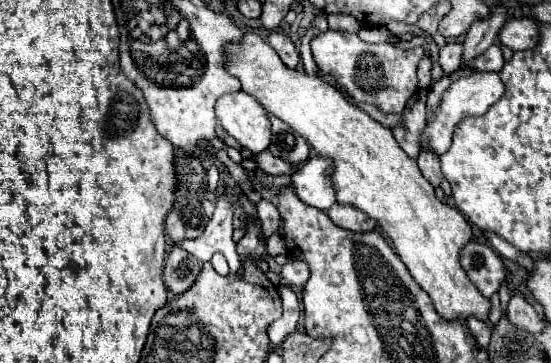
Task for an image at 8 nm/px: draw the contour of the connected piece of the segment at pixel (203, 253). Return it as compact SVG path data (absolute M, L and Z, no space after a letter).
M222 194L216 200L216 210L210 222L206 224L202 236L196 240L180 240L176 242L178 248L186 250L190 256L194 256L200 262L208 262L216 252L222 252L228 260L228 266L232 272L240 268L240 258L236 252L236 244L232 240L232 196Z

